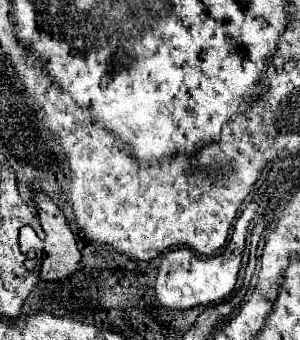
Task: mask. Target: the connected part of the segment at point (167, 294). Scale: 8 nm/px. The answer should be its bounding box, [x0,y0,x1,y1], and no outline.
[156,210,257,310]

